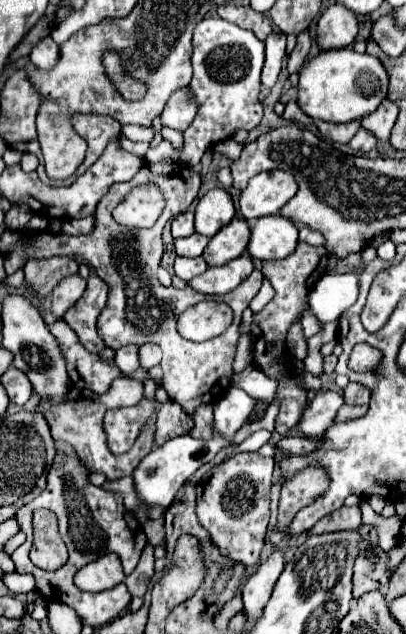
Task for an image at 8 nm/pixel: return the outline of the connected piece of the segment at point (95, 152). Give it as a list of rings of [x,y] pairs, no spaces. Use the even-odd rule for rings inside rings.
[[[73,115],[72,123],[75,131],[87,141],[87,155],[85,161],[77,167],[77,173],[69,177],[65,183],[71,185],[79,175],[83,175],[105,151],[105,145],[113,141],[113,137],[121,135],[121,125],[113,117],[105,115]]]

